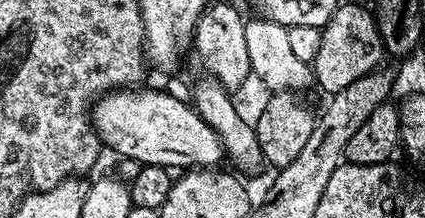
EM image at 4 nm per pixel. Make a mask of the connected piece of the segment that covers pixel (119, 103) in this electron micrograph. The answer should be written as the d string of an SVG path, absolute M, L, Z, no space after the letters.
M148 88L145 92L136 91L140 90L112 90L95 101L90 112L92 127L107 147L109 144L110 147L116 148L117 154L128 160L137 160L136 164L140 166L163 165L168 170L188 170L193 166L201 169L219 165L216 163L222 160L220 142L192 104L178 102L178 98L170 98L170 94L163 90L156 89L155 92L154 89Z

